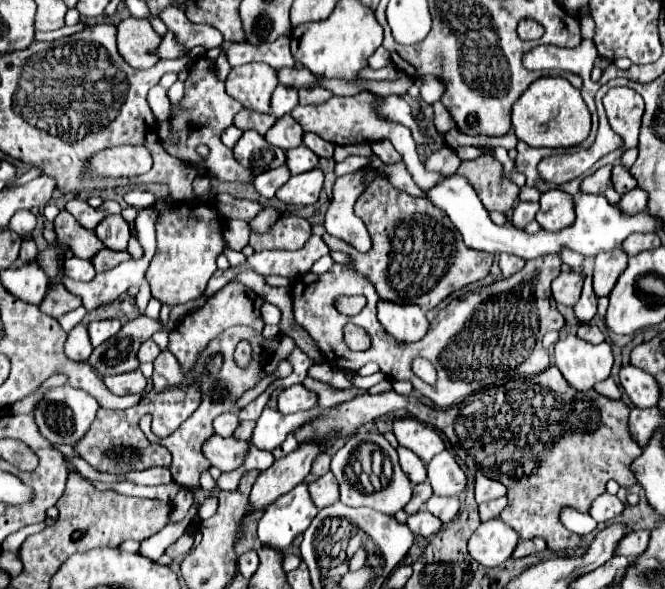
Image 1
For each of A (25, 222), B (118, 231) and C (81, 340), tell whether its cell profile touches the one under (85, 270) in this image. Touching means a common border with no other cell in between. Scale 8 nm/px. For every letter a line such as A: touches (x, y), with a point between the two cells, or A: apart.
A: apart
B: apart
C: apart

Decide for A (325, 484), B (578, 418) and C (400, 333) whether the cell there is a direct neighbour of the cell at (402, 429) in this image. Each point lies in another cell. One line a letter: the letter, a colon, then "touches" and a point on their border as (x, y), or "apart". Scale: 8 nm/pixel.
A: apart
B: touches (425, 423)
C: apart

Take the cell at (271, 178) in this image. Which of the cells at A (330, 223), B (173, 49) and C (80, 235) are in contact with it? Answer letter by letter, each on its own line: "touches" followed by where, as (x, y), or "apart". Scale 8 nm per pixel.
A: apart
B: apart
C: apart

